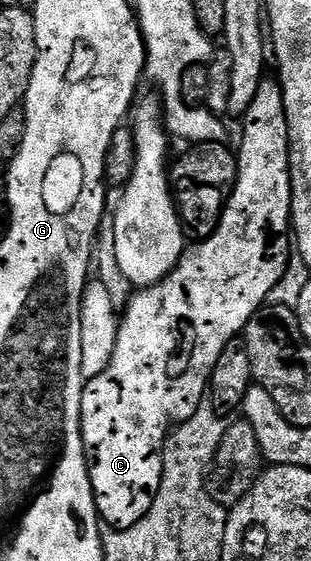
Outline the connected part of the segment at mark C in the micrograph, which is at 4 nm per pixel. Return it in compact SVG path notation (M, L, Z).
M264 77L263 83L257 88L257 96L253 96L253 104L246 114L242 115L243 139L237 145L237 161L239 163L239 175L235 177L235 186L231 190L231 196L227 200L227 206L223 209L218 226L210 231L211 239L208 242L199 242L196 246L188 245L179 263L172 268L156 286L139 288L127 301L119 320L117 332L117 348L113 348L113 360L109 362L109 368L96 378L86 379L83 395L81 396L81 420L79 430L83 434L83 453L87 455L87 471L91 477L91 487L95 493L95 507L99 514L107 514L111 522L119 522L119 526L127 526L127 522L135 522L147 505L151 503L151 494L155 494L155 486L159 486L159 441L165 440L168 434L182 422L187 422L195 415L197 408L205 400L209 390L211 373L217 364L217 356L225 352L225 344L229 344L234 338L240 337L246 330L249 320L271 297L271 290L281 280L281 276L287 270L289 242L283 239L283 233L291 230L291 165L289 164L289 132L287 131L287 117L285 116L285 104L283 103L283 89L274 77Z

